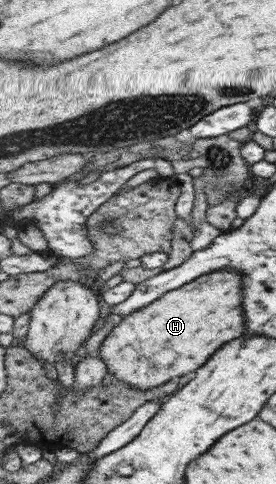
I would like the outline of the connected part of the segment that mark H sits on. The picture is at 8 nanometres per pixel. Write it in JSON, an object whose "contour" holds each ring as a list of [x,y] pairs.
{"contour":[[[224,268],[204,274],[182,288],[163,294],[146,308],[130,314],[125,319],[121,318],[105,338],[98,357],[106,362],[109,372],[115,378],[138,390],[152,390],[170,382],[176,376],[196,372],[227,342],[246,336],[248,326],[243,314],[243,284],[244,276],[240,272],[236,272],[234,268]]]}

